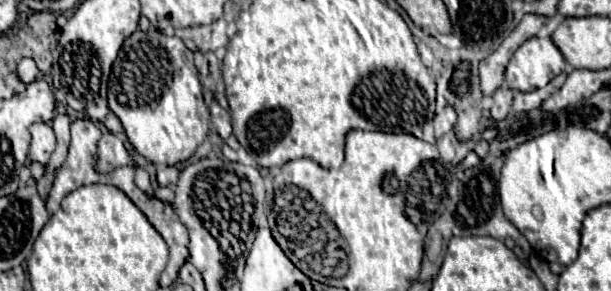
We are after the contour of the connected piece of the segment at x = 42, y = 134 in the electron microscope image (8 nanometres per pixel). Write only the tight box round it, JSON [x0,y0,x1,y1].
[29,123,55,165]

